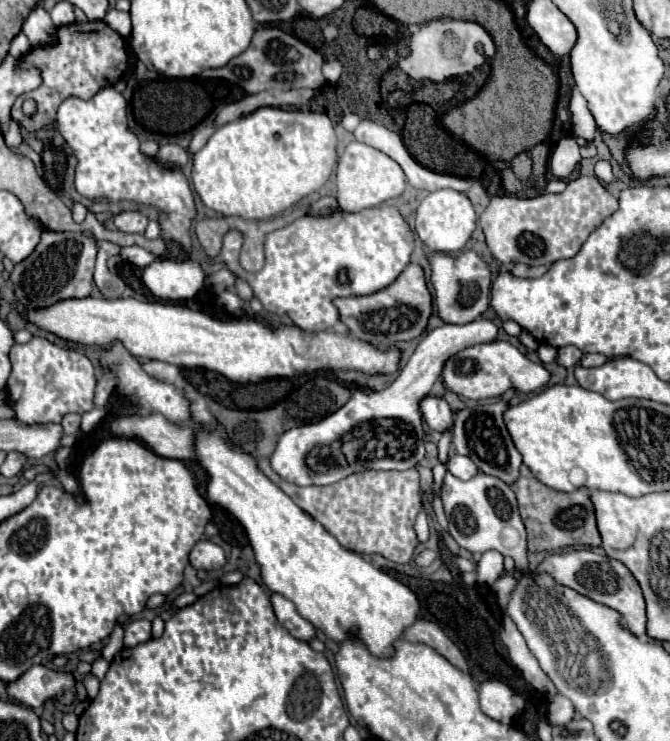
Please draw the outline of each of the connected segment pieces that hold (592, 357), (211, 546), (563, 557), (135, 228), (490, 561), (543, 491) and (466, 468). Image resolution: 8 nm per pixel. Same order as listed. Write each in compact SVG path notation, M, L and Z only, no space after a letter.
M586 353L586 355L582 355L580 365L582 365L582 367L600 367L600 365L604 365L606 361L608 361L608 357L602 355L602 353Z
M204 539L204 541L198 541L194 545L194 549L190 551L190 563L192 567L196 569L218 569L226 563L226 557L224 557L224 549L218 547L216 543Z
M568 549L568 551L558 551L548 555L534 571L538 573L548 573L558 581L558 585L566 585L574 589L576 593L590 597L592 601L598 601L614 611L618 611L624 619L626 629L630 629L636 637L644 639L646 637L646 609L644 609L644 597L640 591L638 581L632 577L628 567L616 559L610 559L608 555L598 555L590 549Z
M124 211L114 217L114 225L126 233L144 233L148 225L148 217L140 211Z
M486 551L478 561L478 583L492 585L504 571L504 557L498 551Z
M522 465L520 479L512 485L512 491L518 499L518 509L522 515L522 521L528 531L528 551L558 551L570 545L600 545L602 537L596 527L596 509L590 501L588 489L578 489L572 493L560 493L556 489L550 489L542 485L534 473Z
M452 455L446 463L446 469L448 473L452 473L454 477L466 481L466 479L472 479L476 473L478 473L478 467L468 459L468 457L462 457L462 455Z

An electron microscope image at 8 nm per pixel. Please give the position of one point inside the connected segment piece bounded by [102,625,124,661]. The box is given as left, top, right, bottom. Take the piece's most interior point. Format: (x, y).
(115, 645)

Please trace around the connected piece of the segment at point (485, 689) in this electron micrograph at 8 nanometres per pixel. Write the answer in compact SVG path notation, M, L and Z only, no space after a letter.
M488 679L480 685L480 707L482 707L482 711L500 723L510 723L516 715L522 713L524 705L526 705L524 697L514 693L502 681Z

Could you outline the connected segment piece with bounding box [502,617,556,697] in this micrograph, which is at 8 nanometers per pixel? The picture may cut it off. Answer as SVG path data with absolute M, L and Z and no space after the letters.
M506 617L504 623L502 623L502 643L508 647L508 653L510 653L512 663L522 671L524 679L534 689L548 693L548 697L556 695L556 689L554 689L550 677L540 669L536 657L530 653L530 649L526 645L524 635L518 631L516 623L510 617Z

